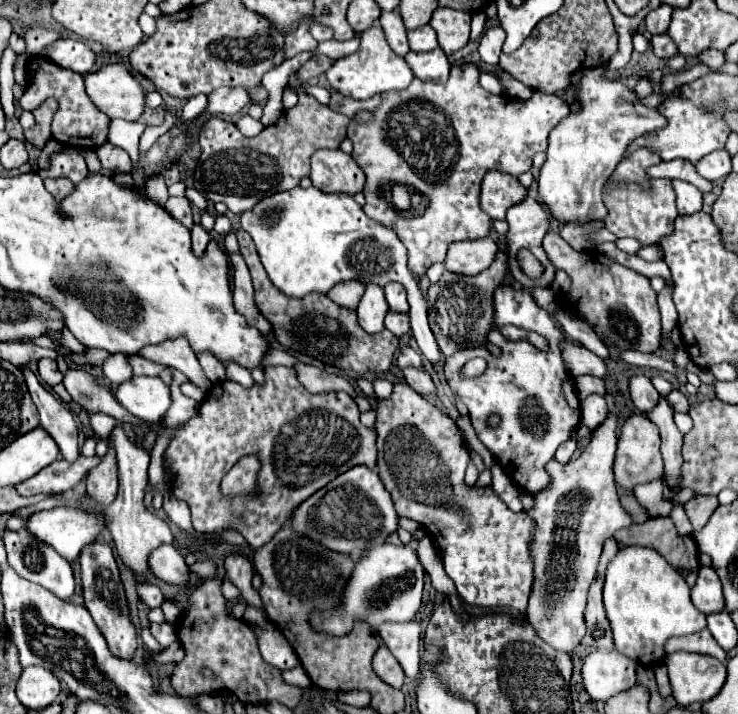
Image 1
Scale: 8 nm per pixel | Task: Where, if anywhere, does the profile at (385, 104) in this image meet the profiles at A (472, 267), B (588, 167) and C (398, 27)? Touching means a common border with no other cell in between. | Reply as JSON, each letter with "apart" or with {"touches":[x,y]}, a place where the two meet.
{"A":{"touches":[459,242]},"B":{"touches":[553,128]},"C":"apart"}

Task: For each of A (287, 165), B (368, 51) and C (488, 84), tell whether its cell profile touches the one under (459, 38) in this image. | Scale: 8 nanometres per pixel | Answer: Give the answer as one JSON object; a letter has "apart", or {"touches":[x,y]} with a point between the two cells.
{"A":"apart","B":"apart","C":"apart"}

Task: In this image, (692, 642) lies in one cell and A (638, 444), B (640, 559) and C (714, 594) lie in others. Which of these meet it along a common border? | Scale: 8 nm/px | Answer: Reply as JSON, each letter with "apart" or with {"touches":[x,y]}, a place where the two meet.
{"A":"apart","B":{"touches":[679,636]},"C":"apart"}

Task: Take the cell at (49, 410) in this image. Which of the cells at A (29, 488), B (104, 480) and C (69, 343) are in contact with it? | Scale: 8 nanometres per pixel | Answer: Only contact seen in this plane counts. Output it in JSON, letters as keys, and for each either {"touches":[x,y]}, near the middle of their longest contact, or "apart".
{"A":{"touches":[68,459]},"B":"apart","C":"apart"}

